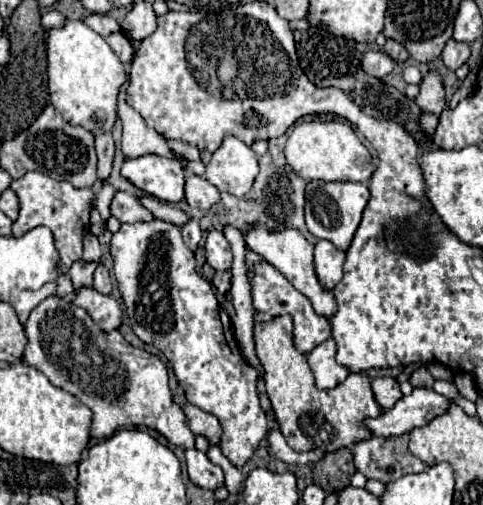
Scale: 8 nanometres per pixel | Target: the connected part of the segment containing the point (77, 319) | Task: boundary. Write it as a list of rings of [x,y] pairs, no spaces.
[[[47,296],[37,308],[31,310],[29,320],[25,324],[25,334],[27,334],[25,364],[43,372],[55,386],[73,394],[93,412],[91,430],[89,430],[93,438],[105,440],[107,436],[111,436],[121,428],[147,426],[163,434],[173,446],[175,442],[193,442],[193,432],[187,428],[187,422],[183,420],[183,410],[171,398],[165,364],[157,356],[131,346],[119,334],[119,330],[103,332],[83,308],[59,296]]]

